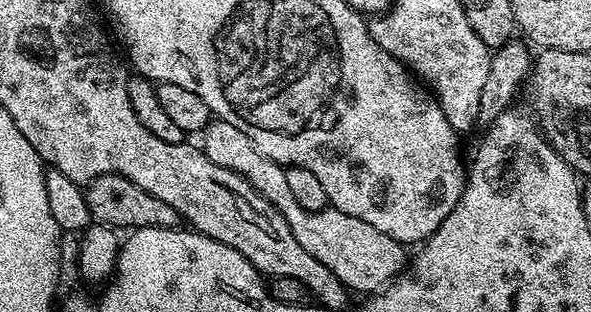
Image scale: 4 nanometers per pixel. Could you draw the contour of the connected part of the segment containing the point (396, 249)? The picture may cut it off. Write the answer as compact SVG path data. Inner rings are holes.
M212 120L201 131L201 138L200 148L208 160L248 180L248 184L252 184L252 188L256 188L256 192L260 192L260 196L264 196L264 200L268 200L268 204L272 204L272 208L276 208L276 212L288 220L288 228L292 228L292 236L296 236L300 248L316 256L316 260L320 260L320 264L324 264L324 268L328 268L336 280L343 282L347 291L354 293L355 290L361 296L369 296L390 285L403 273L408 262L407 247L403 243L392 240L392 236L384 236L380 228L372 228L372 224L364 224L364 220L356 220L356 216L348 216L348 212L333 208L309 210L301 206L290 191L286 167L264 156L264 152L260 152L256 144L244 136L244 132L240 132L240 128Z

